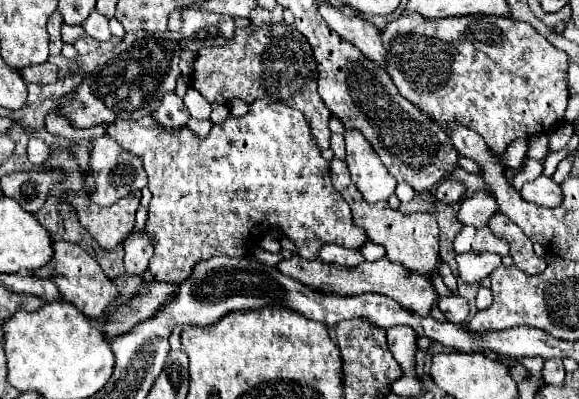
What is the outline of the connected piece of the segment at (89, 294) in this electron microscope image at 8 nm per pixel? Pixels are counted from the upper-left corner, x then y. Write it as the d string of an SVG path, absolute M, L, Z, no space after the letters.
M62 240L54 242L54 258L52 258L52 262L48 266L44 266L42 270L36 270L36 274L38 274L38 278L52 280L56 284L62 300L74 304L88 318L104 316L118 298L118 290L116 290L114 282L110 278L106 278L100 264L86 250L82 250L74 242L62 242Z

